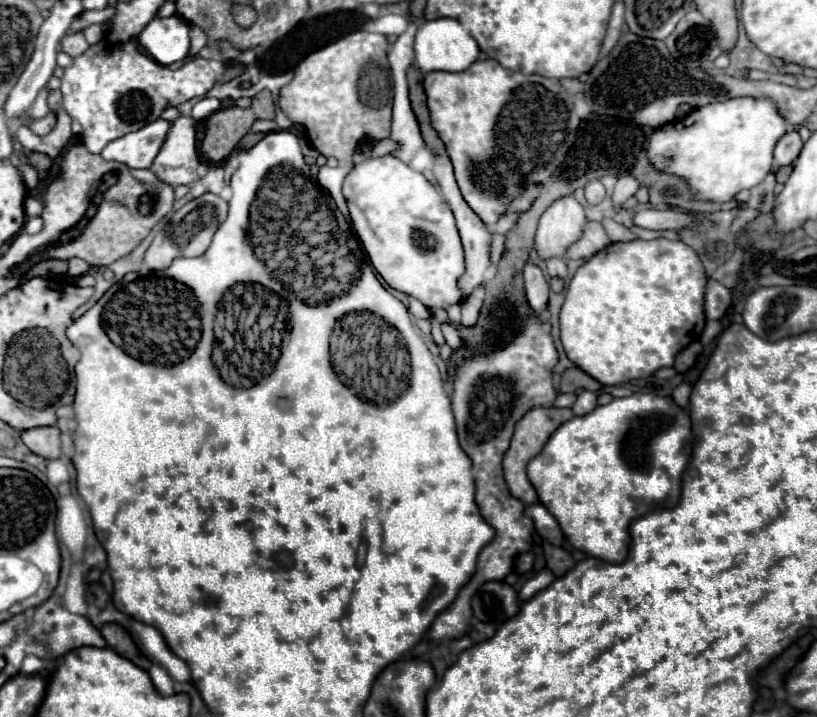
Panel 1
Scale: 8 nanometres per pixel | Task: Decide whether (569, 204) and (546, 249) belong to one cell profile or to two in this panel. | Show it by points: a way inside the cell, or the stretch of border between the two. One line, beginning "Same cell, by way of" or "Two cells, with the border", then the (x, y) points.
Same cell, by way of (559, 226)

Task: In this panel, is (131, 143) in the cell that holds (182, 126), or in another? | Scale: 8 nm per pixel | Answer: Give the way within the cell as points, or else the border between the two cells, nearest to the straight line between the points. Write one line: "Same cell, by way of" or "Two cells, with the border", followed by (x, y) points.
Two cells, with the border (149, 168), (154, 163), (155, 157), (159, 154), (159, 149), (162, 147), (163, 141), (166, 139), (167, 131), (170, 130), (170, 123)

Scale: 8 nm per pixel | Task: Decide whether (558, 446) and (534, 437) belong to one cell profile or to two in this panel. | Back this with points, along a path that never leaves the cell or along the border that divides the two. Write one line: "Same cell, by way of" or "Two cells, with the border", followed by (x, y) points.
Two cells, with the border (540, 502), (535, 488), (527, 477), (526, 466), (533, 457), (540, 454), (549, 437), (563, 423), (570, 421), (574, 416)

